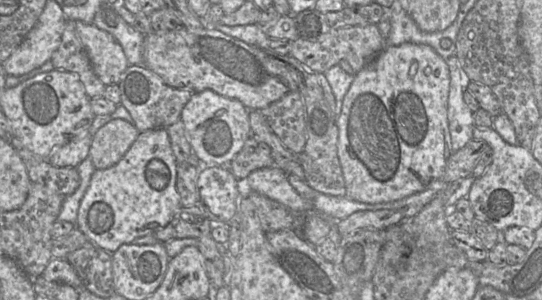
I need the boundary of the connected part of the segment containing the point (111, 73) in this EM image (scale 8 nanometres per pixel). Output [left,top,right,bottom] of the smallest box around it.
[74,21,130,85]

